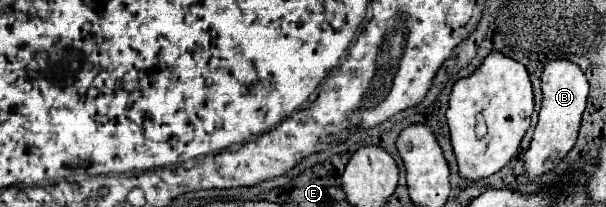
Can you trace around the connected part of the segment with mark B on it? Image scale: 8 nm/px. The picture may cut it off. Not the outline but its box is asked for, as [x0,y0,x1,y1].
[524,60,588,176]

